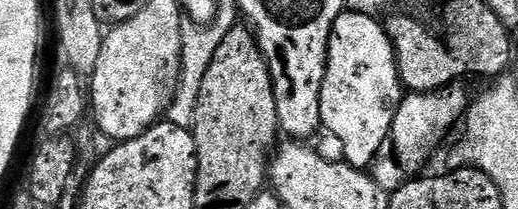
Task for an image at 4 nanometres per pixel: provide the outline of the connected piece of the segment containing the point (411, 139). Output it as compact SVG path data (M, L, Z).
M444 85L441 90L434 90L428 94L413 94L408 93L406 97L399 103L399 107L395 109L393 116L393 124L391 125L391 133L389 135L390 145L395 145L395 158L399 161L401 169L407 173L407 176L415 176L427 166L427 161L435 154L435 149L443 142L443 137L450 132L451 129L456 129L457 123L461 116L466 115L469 105L469 93L463 86Z

